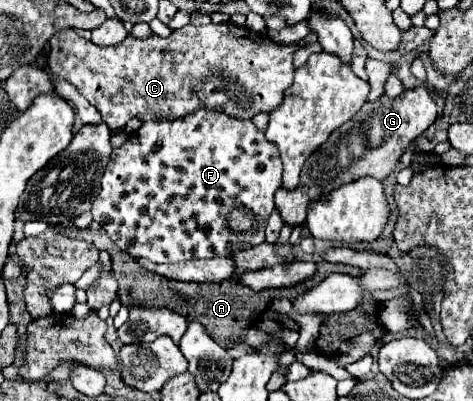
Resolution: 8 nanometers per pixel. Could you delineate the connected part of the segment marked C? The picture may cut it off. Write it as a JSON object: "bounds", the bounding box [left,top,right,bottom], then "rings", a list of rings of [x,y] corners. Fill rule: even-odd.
{"bounds":[48,23,296,131],"rings":[[[232,23],[222,25],[184,25],[170,33],[170,37],[150,35],[146,39],[126,37],[118,45],[100,47],[94,45],[90,39],[84,39],[74,29],[62,29],[50,37],[50,55],[48,65],[56,77],[66,79],[72,83],[80,95],[84,95],[102,115],[102,121],[112,129],[120,131],[132,117],[140,117],[144,121],[152,117],[184,117],[192,109],[200,105],[208,105],[210,109],[224,109],[234,117],[254,117],[260,111],[276,109],[286,89],[294,81],[294,65],[292,53],[296,45],[280,45],[272,39],[248,29],[236,27]],[[236,89],[236,101],[230,99],[228,91]]]}

